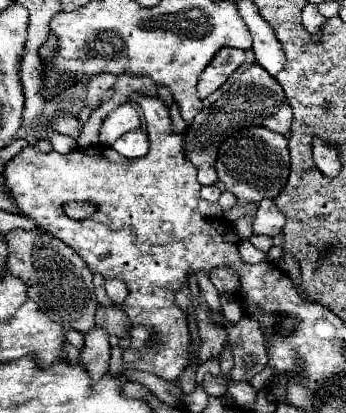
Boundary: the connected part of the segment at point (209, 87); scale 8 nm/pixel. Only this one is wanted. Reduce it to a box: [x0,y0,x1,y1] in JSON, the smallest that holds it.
[198,46,244,100]

